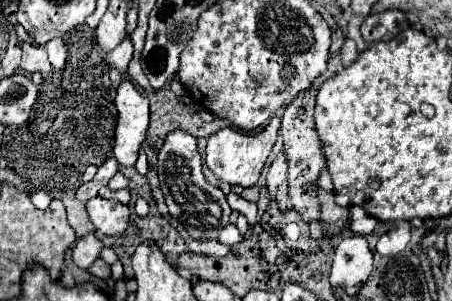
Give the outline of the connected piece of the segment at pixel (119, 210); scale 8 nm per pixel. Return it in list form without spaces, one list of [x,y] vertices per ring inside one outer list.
[[[94,197],[86,203],[90,221],[94,223],[96,231],[104,235],[120,235],[128,227],[130,211],[126,205],[114,201],[114,199],[102,199]]]

